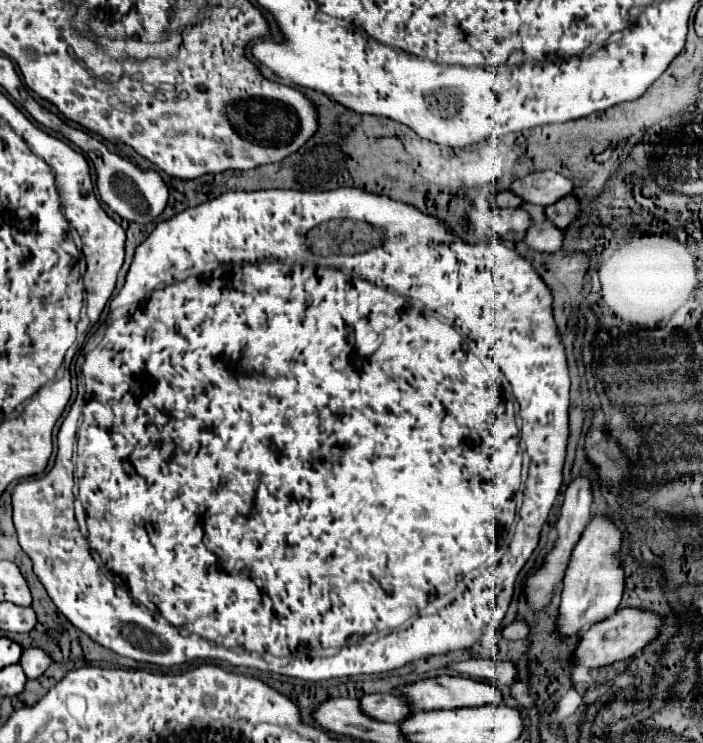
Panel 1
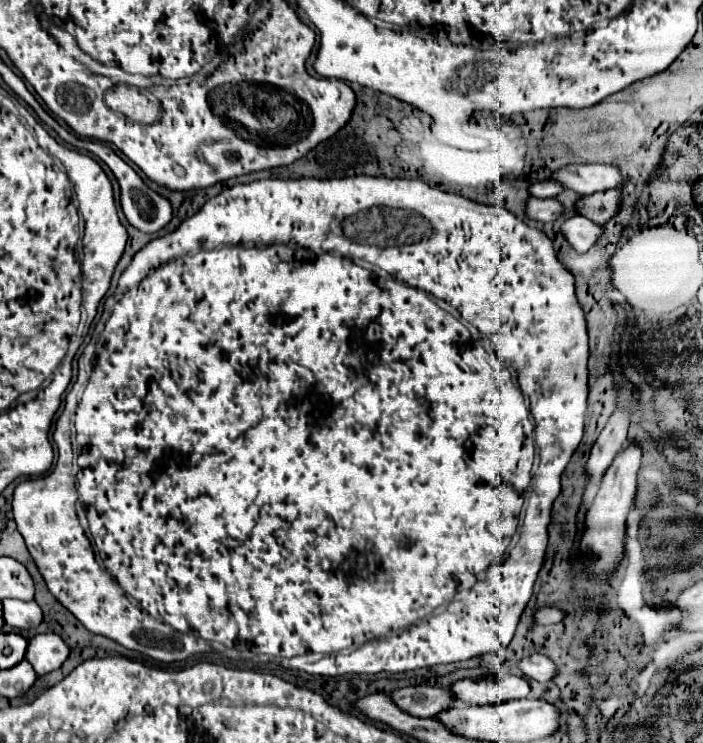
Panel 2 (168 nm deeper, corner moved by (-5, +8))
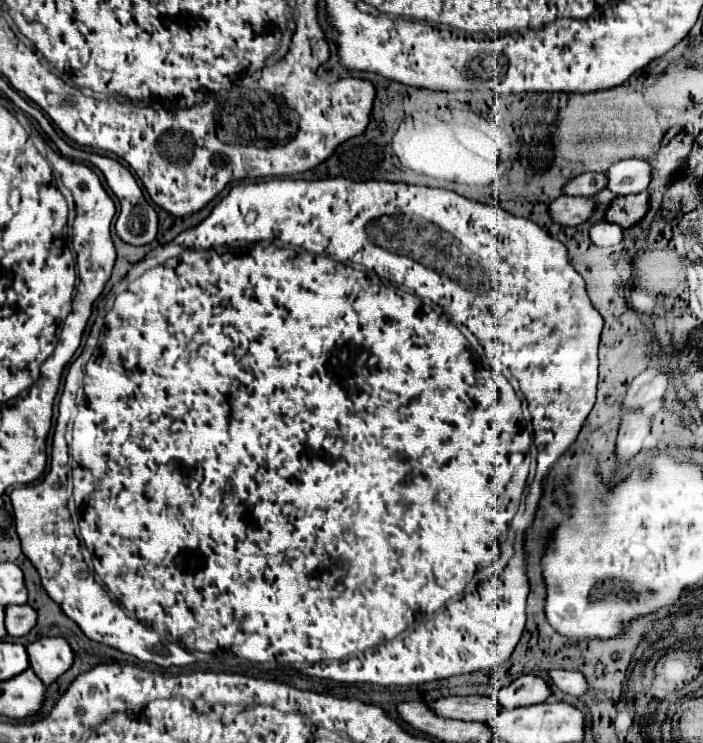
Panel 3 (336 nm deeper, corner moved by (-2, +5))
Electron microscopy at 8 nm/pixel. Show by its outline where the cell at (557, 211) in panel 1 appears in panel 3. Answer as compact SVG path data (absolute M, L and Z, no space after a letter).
M640 192L640 194L630 194L630 196L618 196L612 206L606 212L606 220L608 222L616 222L622 228L630 228L634 224L638 224L650 206L650 196L648 192Z

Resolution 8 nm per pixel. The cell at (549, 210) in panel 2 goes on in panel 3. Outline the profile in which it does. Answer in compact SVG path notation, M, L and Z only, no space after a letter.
M562 196L550 204L550 216L564 226L580 226L594 216L596 198Z

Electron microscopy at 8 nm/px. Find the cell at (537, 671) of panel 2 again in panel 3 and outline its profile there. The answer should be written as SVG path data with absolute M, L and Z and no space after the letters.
M552 670L550 680L554 686L558 686L562 692L572 694L576 698L584 696L588 692L588 680L580 672L566 672L566 670Z

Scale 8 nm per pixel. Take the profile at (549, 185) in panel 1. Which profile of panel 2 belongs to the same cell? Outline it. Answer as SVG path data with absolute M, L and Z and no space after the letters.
M567 165L549 175L557 183L563 183L563 189L571 189L579 195L591 195L597 191L621 187L621 173L611 165Z

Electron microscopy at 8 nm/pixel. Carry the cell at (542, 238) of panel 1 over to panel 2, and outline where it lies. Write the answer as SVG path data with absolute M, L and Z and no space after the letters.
M581 215L565 219L563 225L561 225L561 235L579 253L587 251L597 241L597 237L601 235L601 231L603 231L601 225L595 225L595 223L591 223L589 219L585 219Z

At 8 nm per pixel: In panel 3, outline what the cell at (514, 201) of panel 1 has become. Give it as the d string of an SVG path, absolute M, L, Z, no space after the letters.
M586 172L578 178L574 178L564 192L568 196L594 196L600 190L604 190L608 184L608 176L604 172Z

